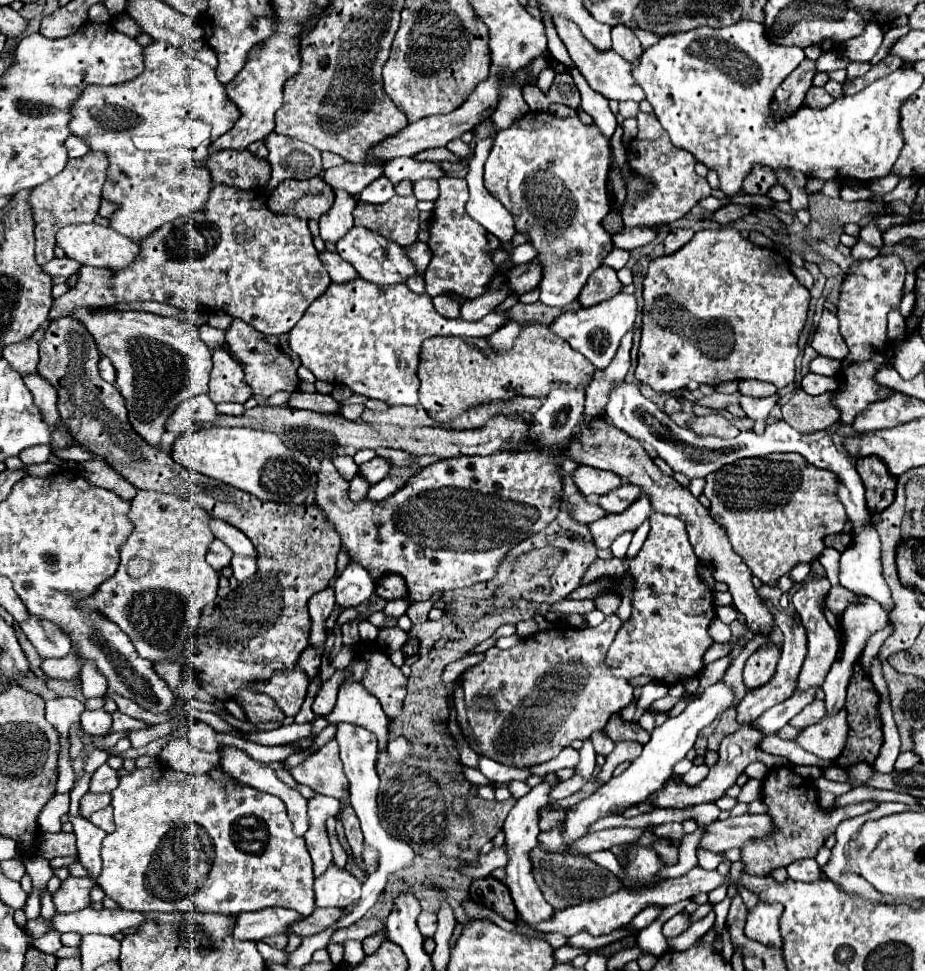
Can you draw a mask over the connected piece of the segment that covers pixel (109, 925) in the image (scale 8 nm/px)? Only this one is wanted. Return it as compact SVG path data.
M78 910L74 914L56 914L52 926L58 932L78 932L78 934L116 934L124 928L136 928L144 922L144 914L128 910Z

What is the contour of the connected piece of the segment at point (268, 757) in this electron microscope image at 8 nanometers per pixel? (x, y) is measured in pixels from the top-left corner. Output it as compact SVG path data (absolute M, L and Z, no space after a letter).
M218 733L216 739L220 745L228 744L230 746L236 746L236 748L240 748L241 750L248 750L254 758L258 758L260 762L266 762L266 764L270 764L270 762L284 762L294 752L294 746L292 744L262 746L262 744L242 740L226 733Z

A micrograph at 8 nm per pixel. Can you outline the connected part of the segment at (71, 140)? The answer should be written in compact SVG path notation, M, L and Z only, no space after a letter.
M68 136L66 138L66 150L68 150L68 158L80 158L88 152L88 146L84 144L82 138L78 136Z

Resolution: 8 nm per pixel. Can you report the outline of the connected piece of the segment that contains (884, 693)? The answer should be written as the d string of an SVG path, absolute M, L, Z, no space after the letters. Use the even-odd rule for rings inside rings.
M874 660L870 680L872 680L872 684L874 684L874 688L876 688L878 696L880 696L878 712L880 712L880 718L882 718L884 736L883 745L873 766L880 773L890 773L894 770L894 764L901 752L901 740L896 723L894 723L892 708L890 708L890 690L886 686L884 678L882 678L878 660Z

